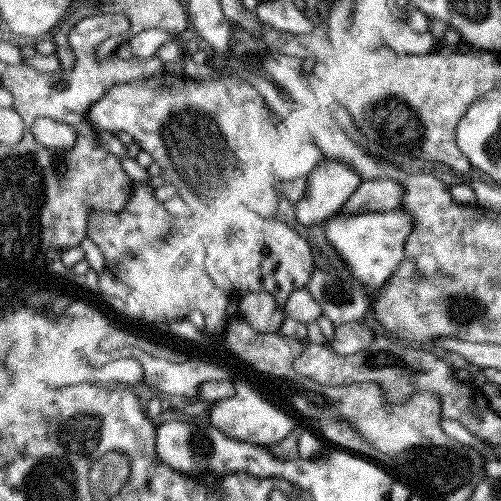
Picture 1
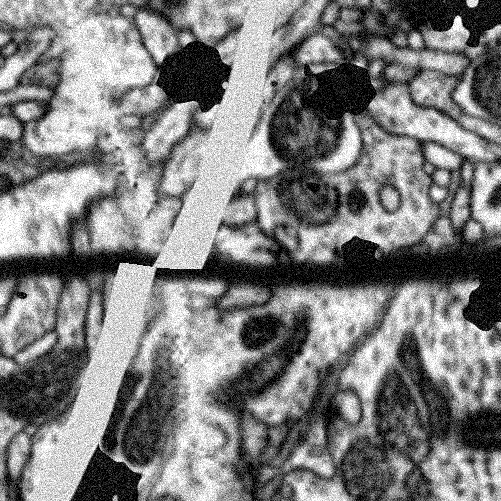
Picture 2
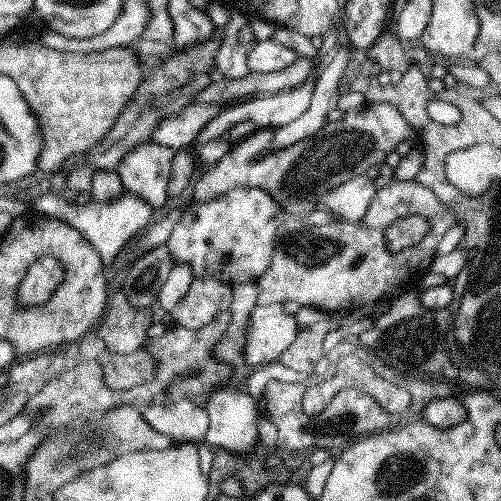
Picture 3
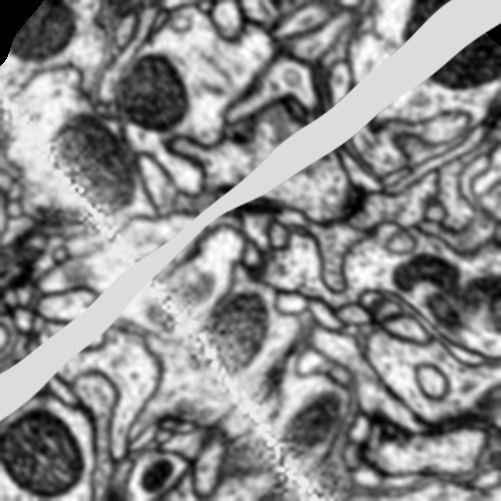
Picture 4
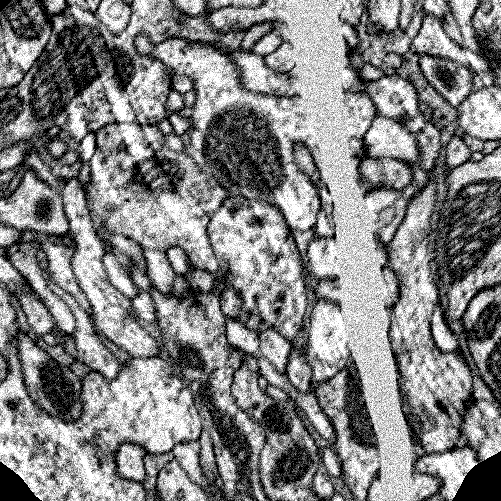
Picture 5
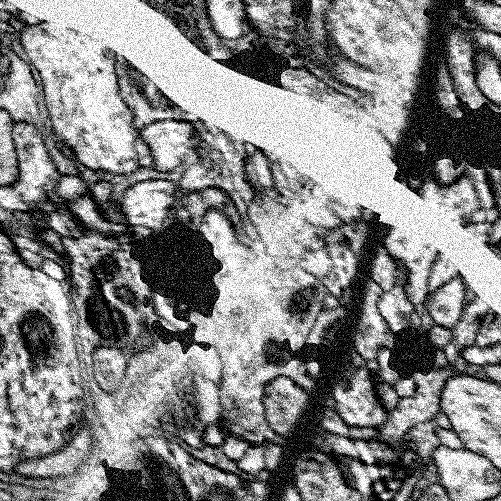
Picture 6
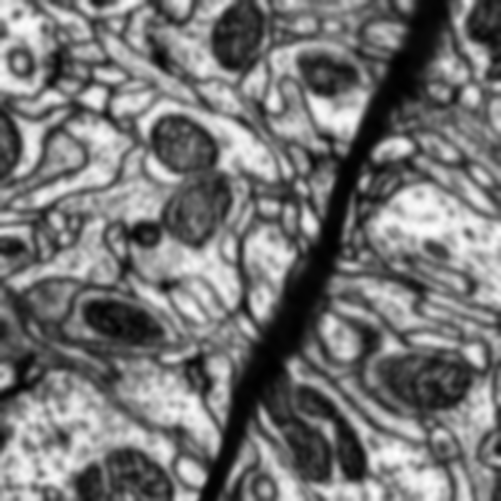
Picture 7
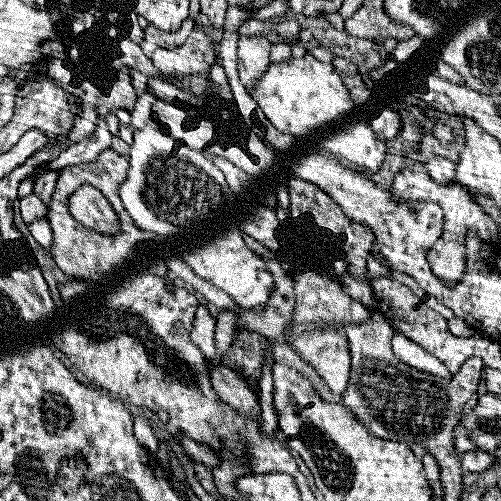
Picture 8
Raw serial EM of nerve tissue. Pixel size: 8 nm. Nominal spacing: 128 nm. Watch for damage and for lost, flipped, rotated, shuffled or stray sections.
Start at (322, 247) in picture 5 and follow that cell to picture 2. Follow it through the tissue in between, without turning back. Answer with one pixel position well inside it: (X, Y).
(28, 112)

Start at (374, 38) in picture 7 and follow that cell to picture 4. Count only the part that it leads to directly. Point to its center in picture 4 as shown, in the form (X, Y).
(124, 30)

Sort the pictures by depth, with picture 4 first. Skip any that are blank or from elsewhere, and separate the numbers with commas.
4, 7, 2, 8, 6, 3, 1, 5

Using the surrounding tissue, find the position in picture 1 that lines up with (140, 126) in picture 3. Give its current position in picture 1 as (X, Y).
(352, 135)

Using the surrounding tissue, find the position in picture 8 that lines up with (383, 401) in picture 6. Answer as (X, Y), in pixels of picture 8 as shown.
(139, 69)

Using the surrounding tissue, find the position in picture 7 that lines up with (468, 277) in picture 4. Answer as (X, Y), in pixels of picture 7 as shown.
(304, 369)

